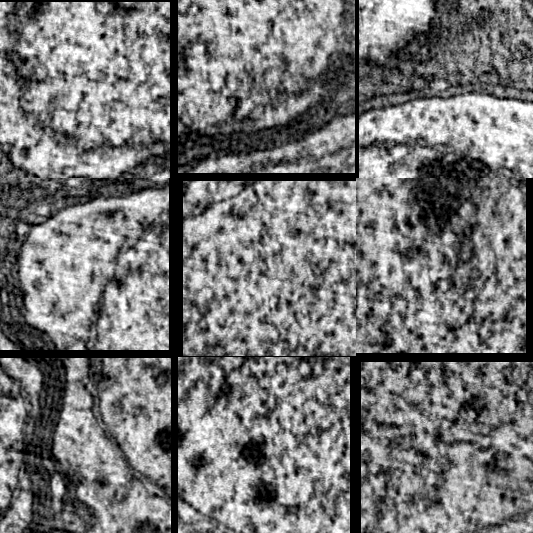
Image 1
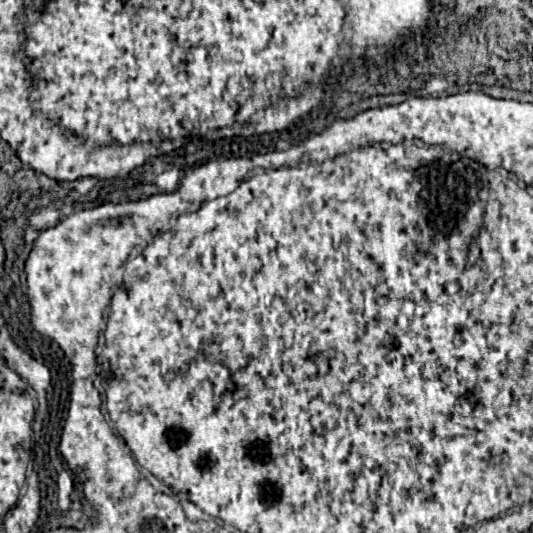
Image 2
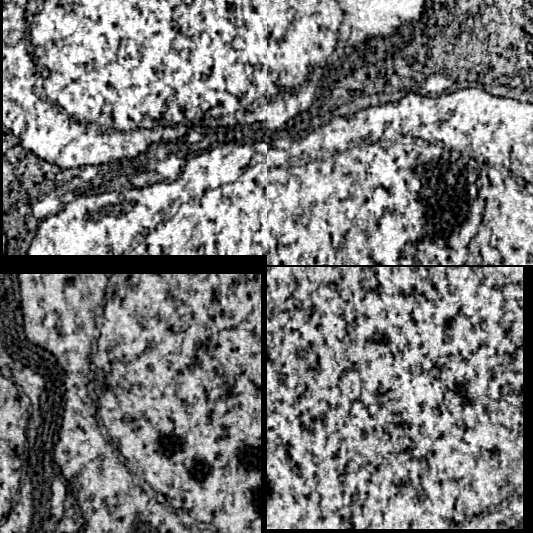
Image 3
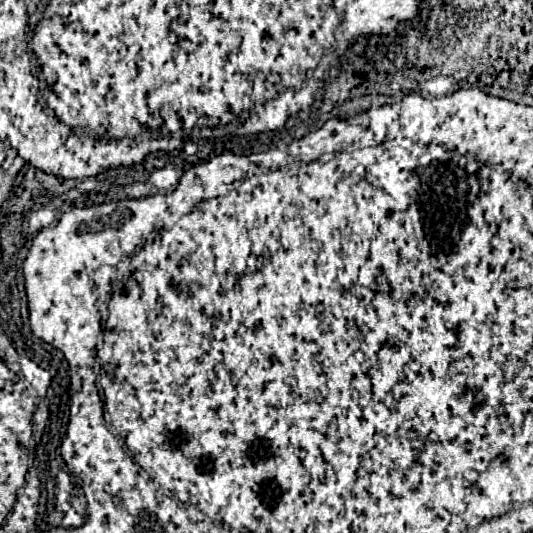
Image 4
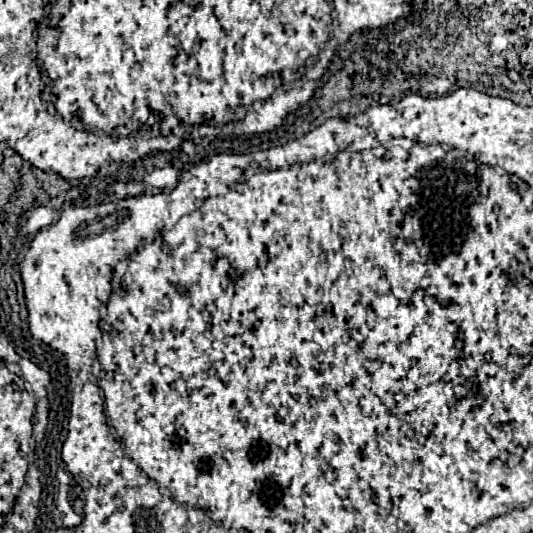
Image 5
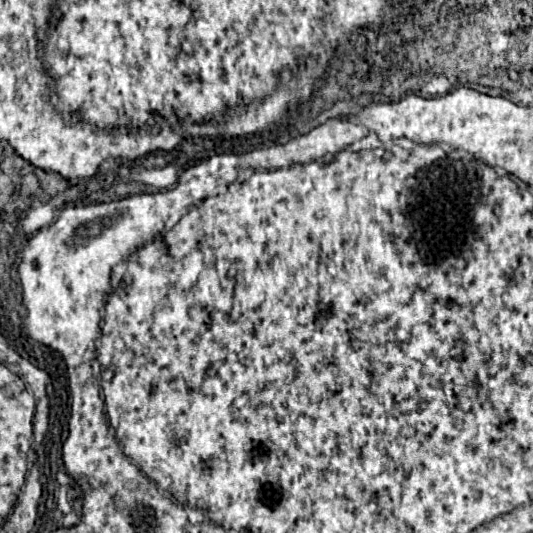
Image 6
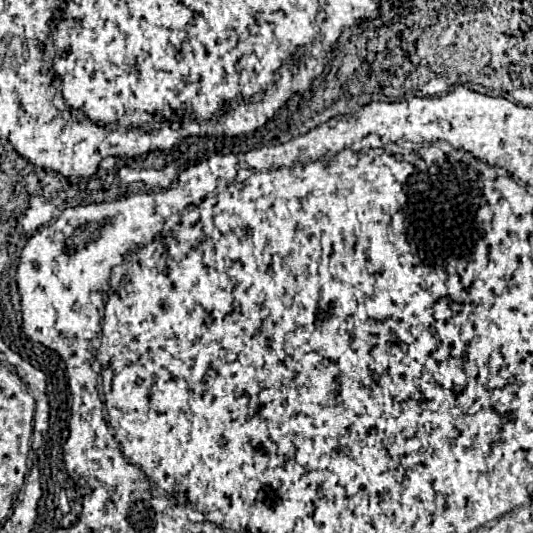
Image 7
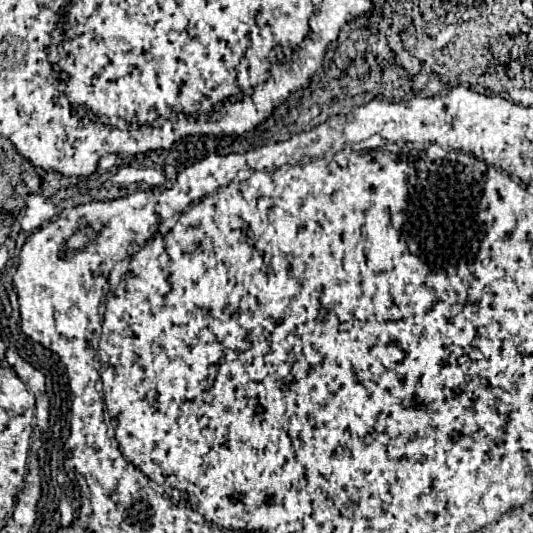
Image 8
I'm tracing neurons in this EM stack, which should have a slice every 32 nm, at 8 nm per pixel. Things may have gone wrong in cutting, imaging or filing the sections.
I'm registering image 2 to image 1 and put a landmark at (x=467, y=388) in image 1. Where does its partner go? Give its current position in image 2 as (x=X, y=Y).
(x=462, y=382)

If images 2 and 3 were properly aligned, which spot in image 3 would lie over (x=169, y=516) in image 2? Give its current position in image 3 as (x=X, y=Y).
(x=163, y=523)

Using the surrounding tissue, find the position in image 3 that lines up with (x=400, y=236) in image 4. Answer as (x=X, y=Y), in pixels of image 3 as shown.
(x=400, y=234)

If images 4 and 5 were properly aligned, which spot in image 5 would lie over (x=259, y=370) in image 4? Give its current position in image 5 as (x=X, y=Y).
(x=259, y=370)

